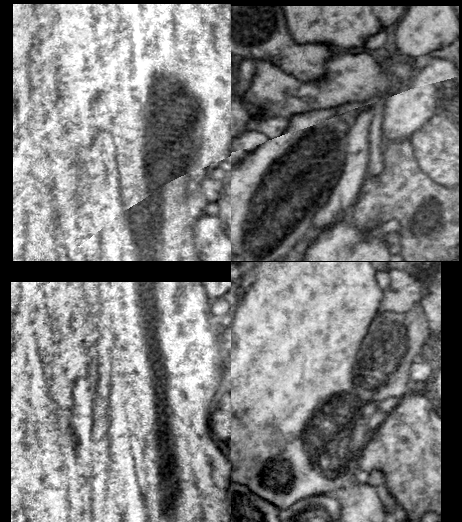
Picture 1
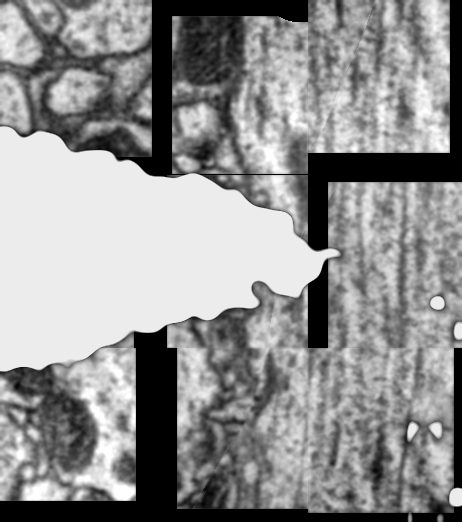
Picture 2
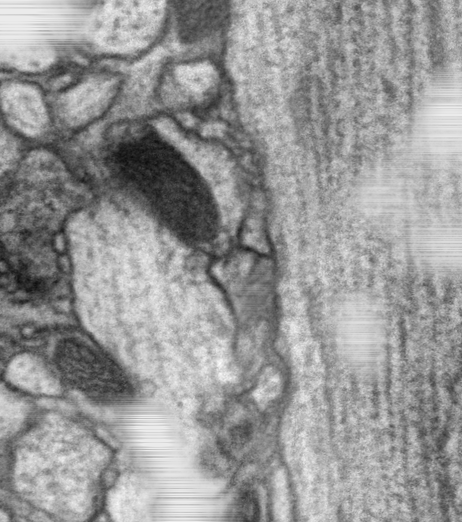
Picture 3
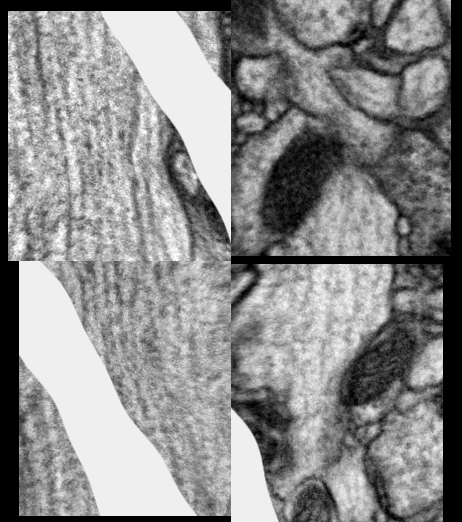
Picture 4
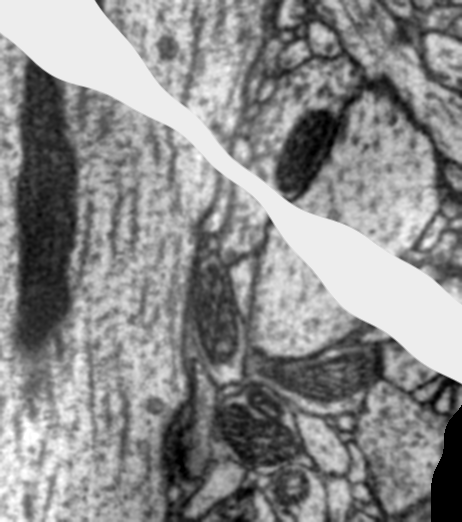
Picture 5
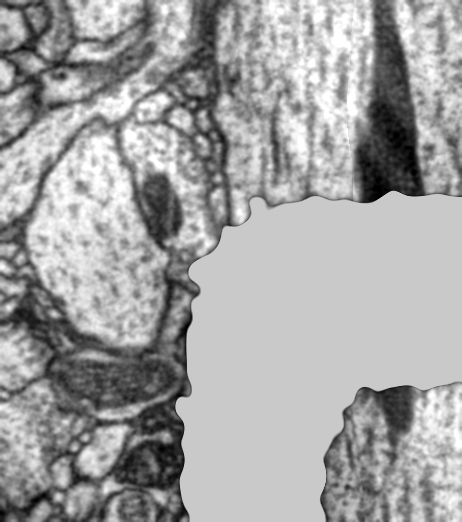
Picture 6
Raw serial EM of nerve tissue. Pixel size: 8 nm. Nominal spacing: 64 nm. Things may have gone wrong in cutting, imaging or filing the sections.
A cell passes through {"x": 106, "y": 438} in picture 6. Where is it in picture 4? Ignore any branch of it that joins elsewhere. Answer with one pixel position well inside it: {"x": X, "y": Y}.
{"x": 354, "y": 499}

